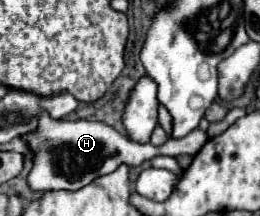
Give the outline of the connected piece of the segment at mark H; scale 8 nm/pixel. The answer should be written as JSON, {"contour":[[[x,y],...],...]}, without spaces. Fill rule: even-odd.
{"contour":[[[45,110],[37,116],[37,128],[33,132],[27,132],[21,136],[31,154],[33,154],[33,166],[27,176],[27,186],[33,192],[51,192],[51,190],[81,190],[83,186],[95,182],[95,178],[101,178],[103,174],[115,172],[121,164],[135,168],[143,164],[145,160],[155,158],[157,154],[165,156],[179,156],[179,154],[191,154],[195,156],[207,136],[197,128],[185,138],[179,140],[167,140],[161,148],[155,148],[151,144],[135,144],[127,136],[119,134],[113,126],[105,122],[93,122],[93,120],[57,120],[51,118]]]}

